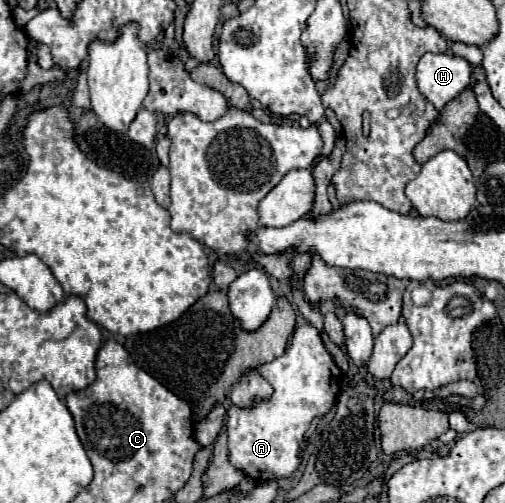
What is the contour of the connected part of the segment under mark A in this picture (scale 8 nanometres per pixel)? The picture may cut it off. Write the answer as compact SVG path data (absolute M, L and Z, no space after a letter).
M312 324L296 328L286 352L270 364L264 364L262 374L274 388L272 398L256 402L254 408L232 406L226 422L230 462L256 482L286 478L298 468L306 430L316 416L324 416L336 404L342 382L340 368Z

